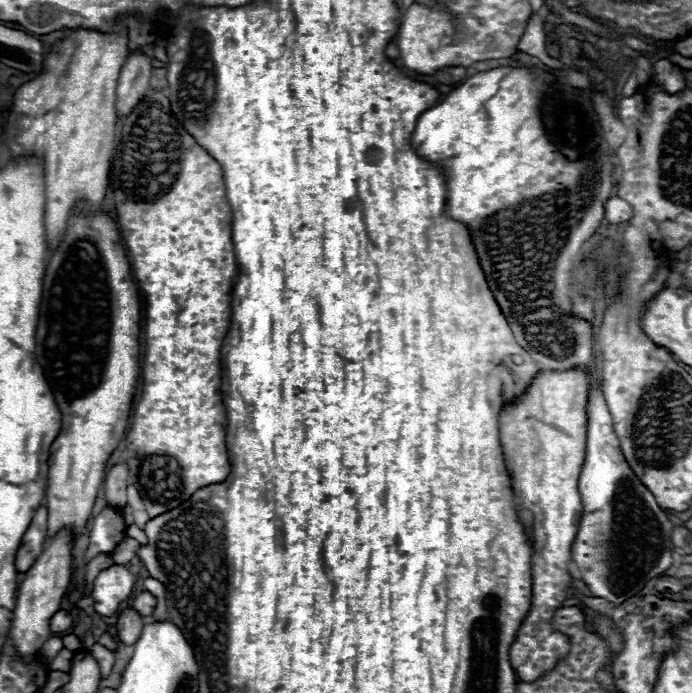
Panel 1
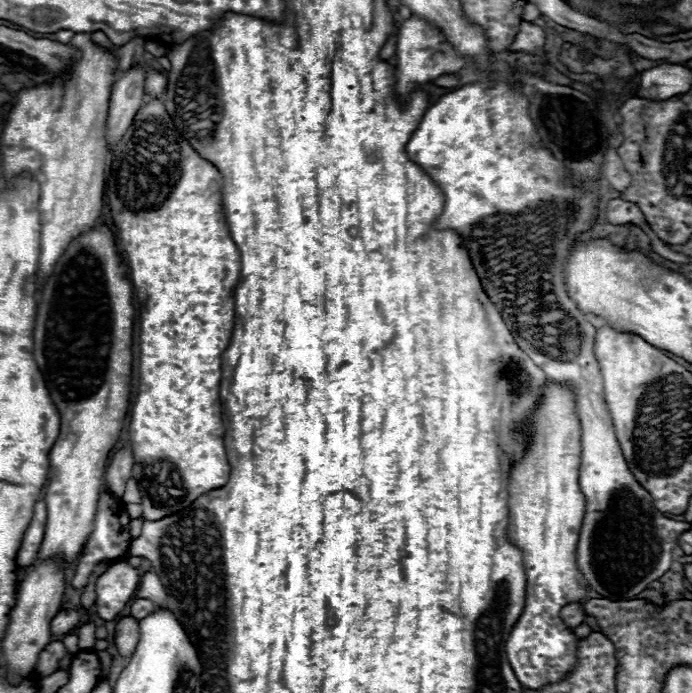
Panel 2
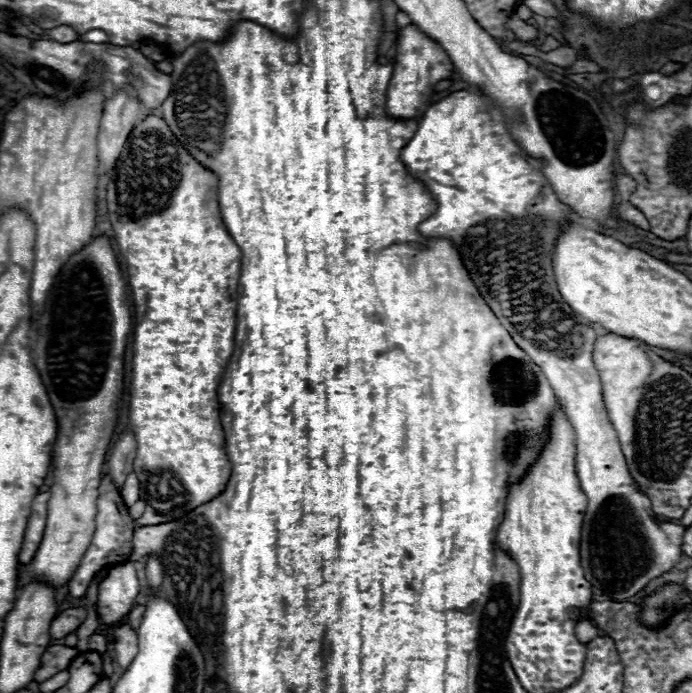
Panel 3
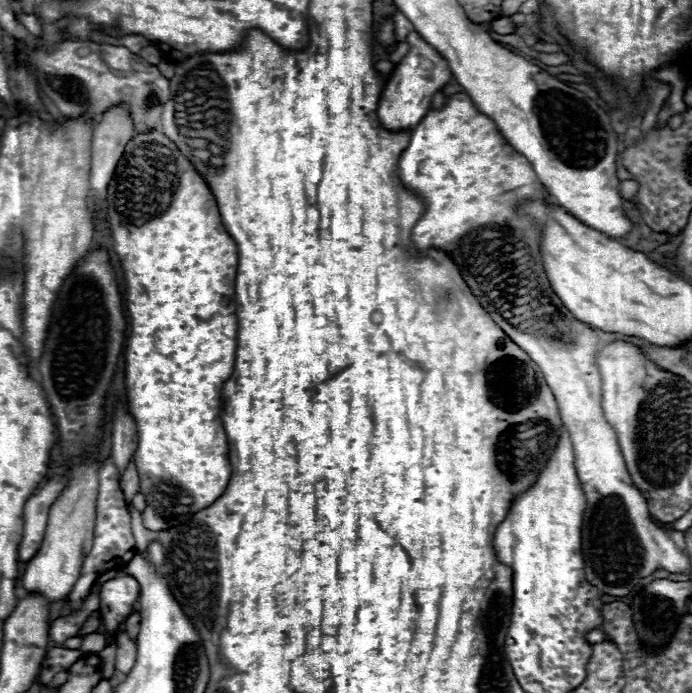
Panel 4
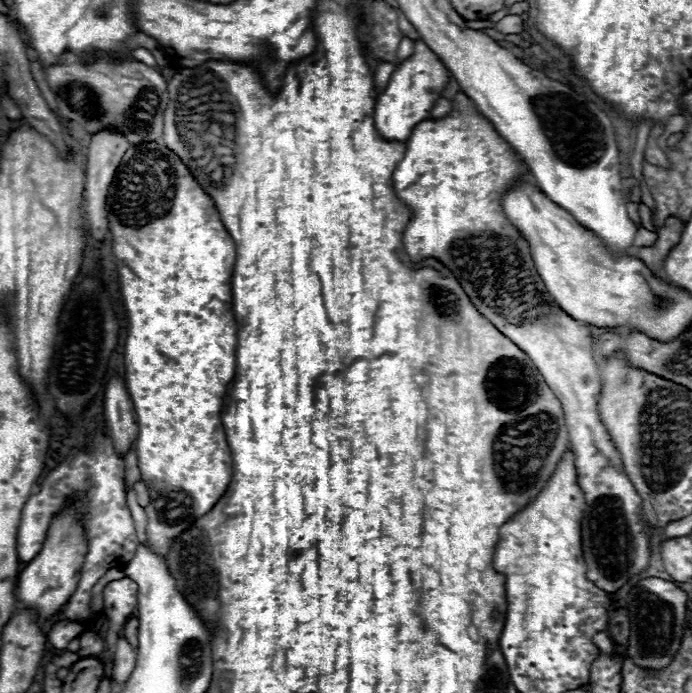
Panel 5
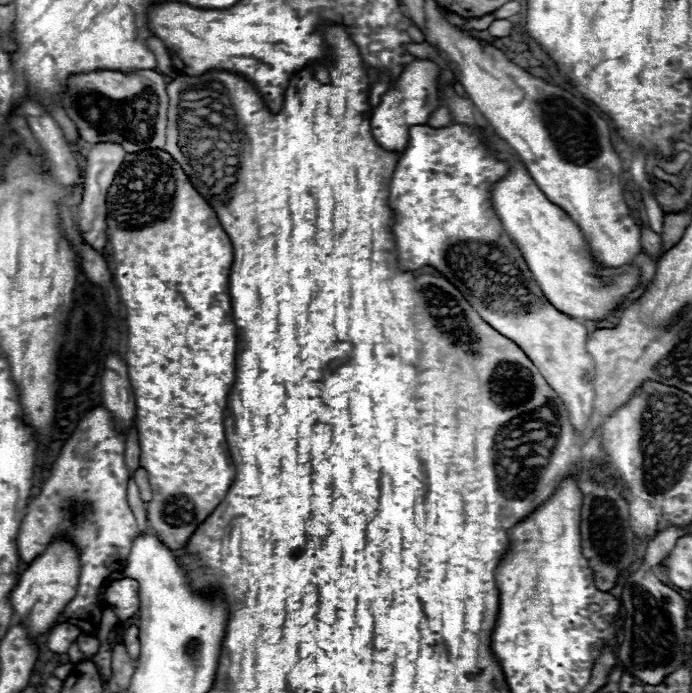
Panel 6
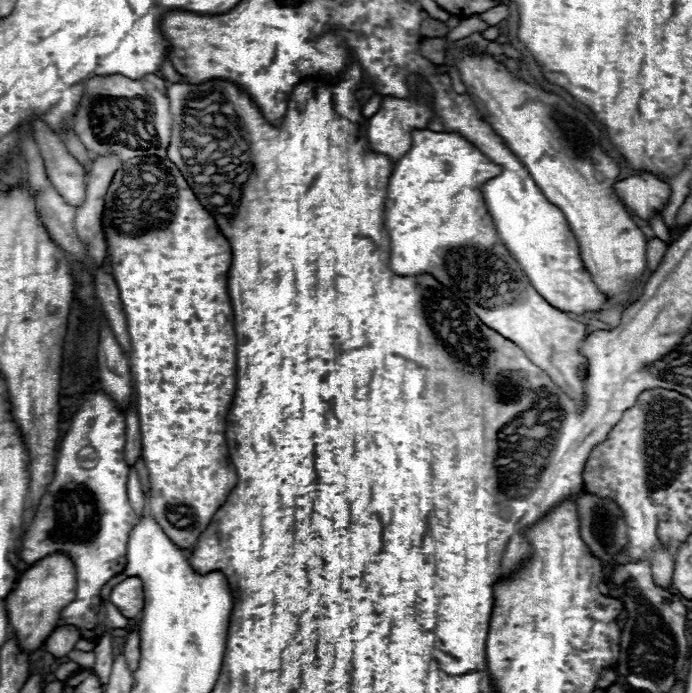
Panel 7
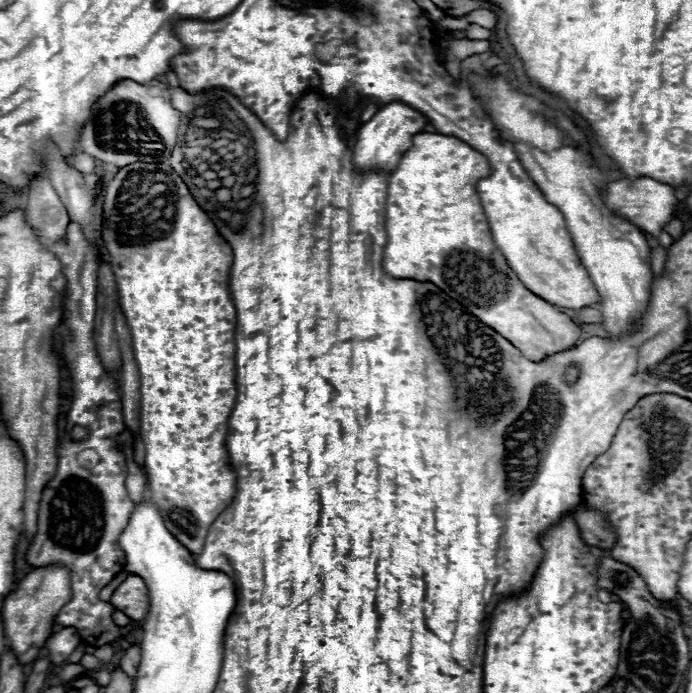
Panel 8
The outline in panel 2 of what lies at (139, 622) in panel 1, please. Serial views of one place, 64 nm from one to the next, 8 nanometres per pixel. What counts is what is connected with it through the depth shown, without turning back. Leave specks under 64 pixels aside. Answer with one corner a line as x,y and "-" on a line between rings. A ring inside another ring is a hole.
122,616
114,630
114,642
122,656
132,654
138,644
138,620
132,616

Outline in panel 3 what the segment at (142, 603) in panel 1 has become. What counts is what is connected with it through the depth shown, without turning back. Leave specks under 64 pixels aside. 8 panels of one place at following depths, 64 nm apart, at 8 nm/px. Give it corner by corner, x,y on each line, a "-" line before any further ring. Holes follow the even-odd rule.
136,604
130,612
128,612
128,624
136,630
138,626
140,626
140,620
142,620
142,616
144,616
144,610
146,610
146,604

